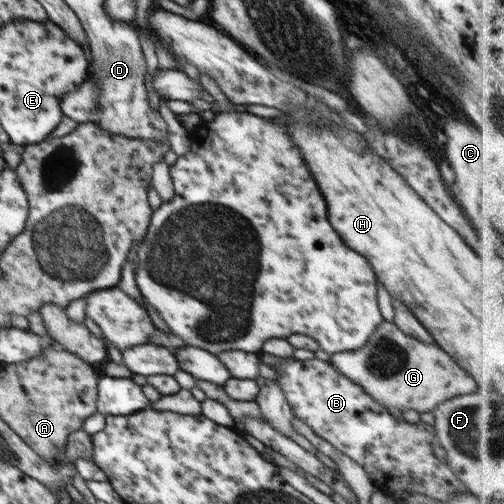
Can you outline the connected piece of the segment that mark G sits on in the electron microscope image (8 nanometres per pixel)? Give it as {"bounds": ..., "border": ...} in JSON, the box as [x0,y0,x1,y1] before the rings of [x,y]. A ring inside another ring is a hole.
{"bounds":[330,321,476,412],"border":[[[384,321],[364,346],[344,352],[330,354],[332,363],[348,379],[360,385],[368,395],[386,408],[398,408],[401,412],[412,408],[416,412],[432,412],[442,401],[470,394],[476,390],[476,382],[436,344],[424,344],[418,339],[408,337],[397,324]]]}

